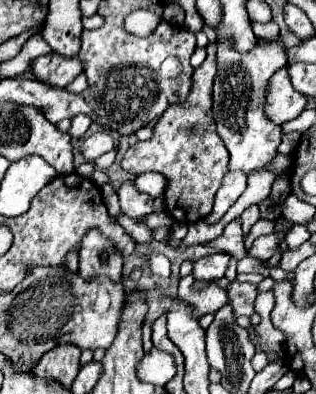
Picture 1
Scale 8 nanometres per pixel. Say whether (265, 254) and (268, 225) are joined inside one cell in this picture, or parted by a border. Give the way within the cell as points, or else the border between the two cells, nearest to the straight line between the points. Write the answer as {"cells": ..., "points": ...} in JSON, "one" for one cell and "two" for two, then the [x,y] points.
{"cells":"two","points":[[248,251],[253,247],[254,241],[257,238],[273,233]]}

